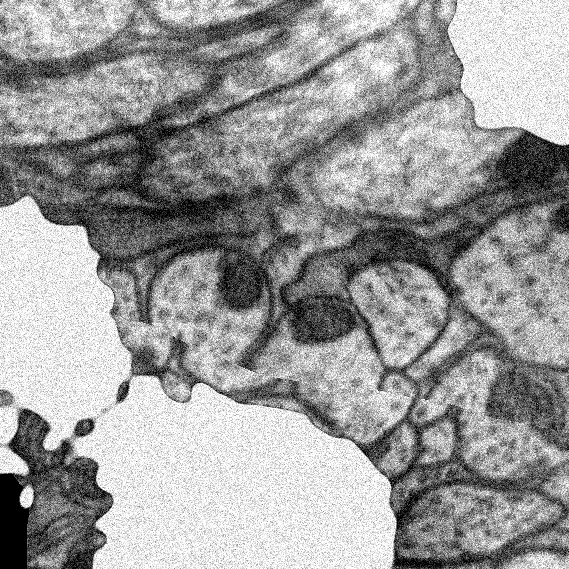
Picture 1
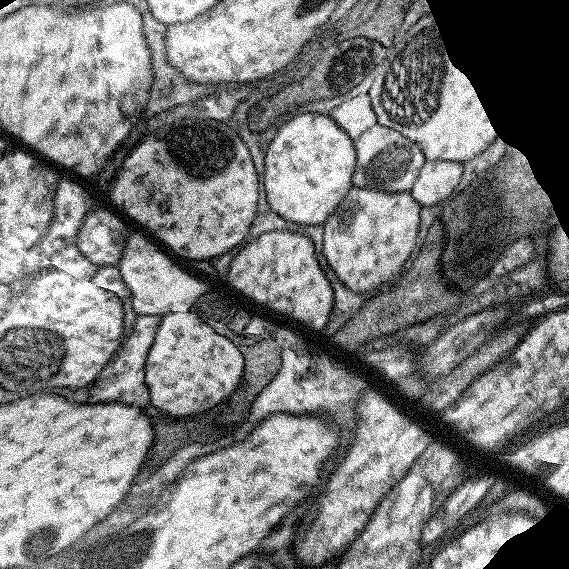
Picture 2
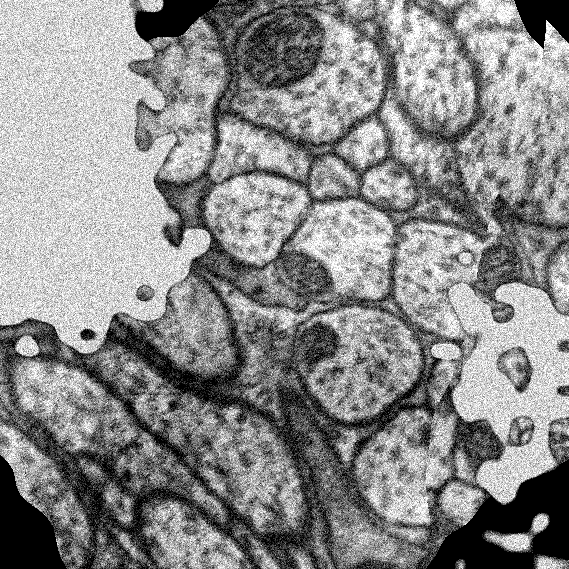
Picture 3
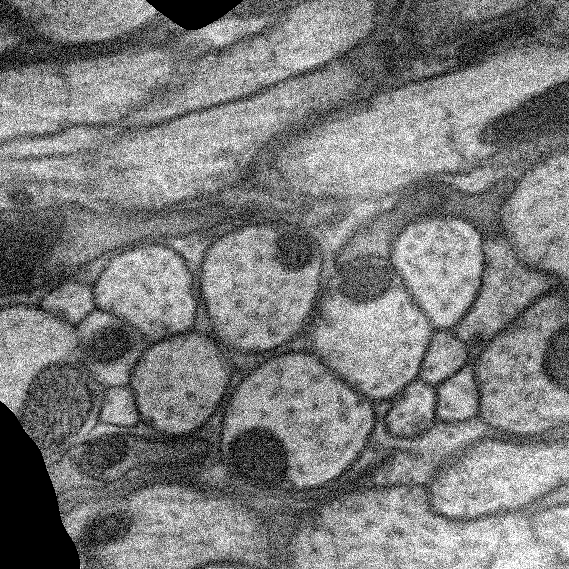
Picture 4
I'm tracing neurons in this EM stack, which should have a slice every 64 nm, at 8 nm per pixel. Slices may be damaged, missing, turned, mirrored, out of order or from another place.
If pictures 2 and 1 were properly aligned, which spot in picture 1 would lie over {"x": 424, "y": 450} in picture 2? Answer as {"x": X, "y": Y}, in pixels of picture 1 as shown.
{"x": 232, "y": 108}

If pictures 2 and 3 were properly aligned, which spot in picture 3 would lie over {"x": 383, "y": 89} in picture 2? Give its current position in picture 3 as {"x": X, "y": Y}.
{"x": 559, "y": 439}

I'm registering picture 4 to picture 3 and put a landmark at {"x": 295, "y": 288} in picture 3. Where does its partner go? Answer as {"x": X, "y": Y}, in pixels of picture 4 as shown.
{"x": 353, "y": 262}

